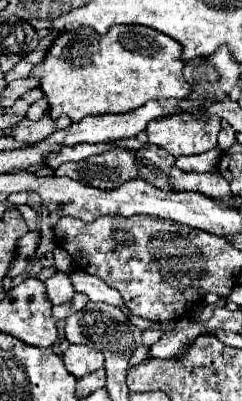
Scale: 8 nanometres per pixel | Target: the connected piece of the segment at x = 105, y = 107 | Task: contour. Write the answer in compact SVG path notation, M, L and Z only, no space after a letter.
M113 26L107 34L97 34L91 28L61 32L49 46L43 62L31 70L31 78L39 80L39 88L49 102L51 120L69 116L73 122L81 122L89 114L123 114L149 100L183 100L191 94L191 86L183 78L181 46L177 46L177 42L169 36L145 26Z

